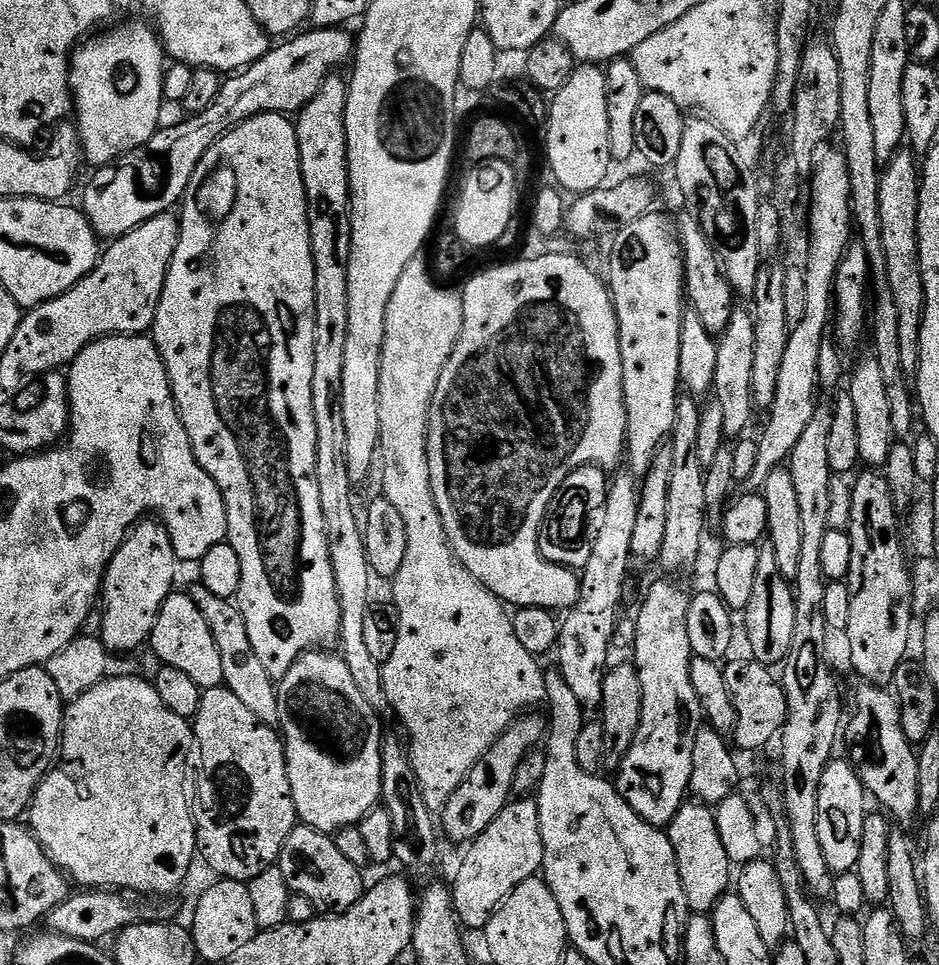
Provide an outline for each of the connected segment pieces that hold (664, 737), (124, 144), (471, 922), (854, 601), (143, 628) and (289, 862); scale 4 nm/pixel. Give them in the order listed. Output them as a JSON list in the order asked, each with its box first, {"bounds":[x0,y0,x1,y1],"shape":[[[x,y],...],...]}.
[{"bounds":[614,578,702,829],"shape":[[[664,578],[668,580],[656,580],[648,588],[648,593],[644,596],[644,601],[640,604],[640,613],[636,616],[636,657],[634,663],[637,670],[640,671],[640,681],[642,682],[642,718],[638,722],[638,734],[634,734],[634,742],[630,746],[630,750],[626,754],[626,758],[620,764],[620,771],[615,773],[614,783],[620,796],[630,805],[639,816],[648,824],[653,824],[658,829],[663,829],[674,818],[674,814],[678,814],[678,810],[686,802],[690,789],[690,774],[694,770],[694,738],[698,734],[698,730],[702,727],[702,709],[700,707],[700,699],[694,690],[694,682],[690,682],[690,666],[693,662],[692,647],[690,646],[690,634],[686,630],[686,618],[688,617],[688,601],[690,592],[687,592],[680,584],[675,584],[675,579]]]},{"bounds":[70,23,166,166],"shape":[[[117,23],[115,26],[112,26],[112,27],[117,26],[117,28],[109,27],[107,30],[104,30],[104,31],[109,30],[109,32],[101,31],[99,33],[99,35],[101,34],[101,36],[98,37],[97,40],[92,40],[93,38],[85,39],[83,43],[81,43],[79,47],[77,47],[76,51],[73,52],[72,58],[70,61],[70,87],[72,89],[72,99],[74,101],[74,117],[76,116],[76,128],[78,131],[80,131],[80,148],[81,149],[79,148],[79,151],[82,153],[82,156],[83,156],[82,151],[84,151],[85,158],[88,159],[90,163],[92,163],[92,166],[103,166],[105,164],[110,164],[114,160],[119,160],[120,157],[127,154],[127,152],[133,152],[135,148],[141,148],[143,144],[145,144],[146,142],[150,142],[150,138],[152,137],[153,134],[155,134],[155,132],[157,132],[157,130],[161,127],[161,124],[162,124],[162,121],[160,121],[160,111],[162,111],[163,108],[166,108],[166,101],[164,99],[164,70],[166,67],[166,53],[164,50],[163,44],[160,43],[159,35],[157,35],[157,33],[153,31],[153,29],[149,27],[147,23],[145,23],[146,25],[144,24],[120,24],[119,25],[119,24],[120,23]]]},{"bounds":[452,798,544,929],"shape":[[[516,798],[509,802],[487,830],[467,845],[465,852],[468,853],[452,881],[453,907],[463,927],[483,929],[506,897],[544,867],[542,826],[535,799]]]},{"bounds":[846,470,914,686],"shape":[[[864,470],[864,473],[857,478],[856,481],[851,481],[852,497],[850,498],[850,520],[846,529],[850,546],[853,547],[850,555],[850,568],[846,583],[850,590],[850,622],[848,623],[848,631],[846,633],[846,639],[848,639],[848,656],[852,659],[852,668],[861,677],[859,678],[863,683],[875,684],[877,686],[891,685],[894,678],[894,670],[898,670],[898,666],[903,664],[908,652],[908,639],[912,636],[912,620],[914,620],[914,613],[912,611],[912,574],[910,571],[910,564],[907,560],[904,561],[904,554],[906,556],[906,548],[902,543],[902,524],[896,521],[896,515],[898,515],[898,509],[896,503],[892,500],[890,494],[890,486],[886,482],[883,471],[880,470]]]},{"bounds":[98,518,176,653],"shape":[[[145,518],[132,529],[122,547],[114,554],[114,558],[108,563],[108,570],[104,573],[102,585],[102,608],[104,613],[100,616],[100,629],[98,635],[109,653],[132,652],[149,643],[152,639],[152,631],[158,622],[158,614],[166,602],[166,598],[172,595],[176,580],[176,551],[170,542],[170,534],[163,524],[152,518]]]},{"bounds":[278,823,366,914],"shape":[[[297,823],[286,838],[280,851],[278,867],[286,878],[286,886],[297,896],[310,898],[317,913],[339,914],[355,906],[366,891],[361,869],[354,866],[338,850],[335,839],[327,832],[320,832],[308,824]]]}]

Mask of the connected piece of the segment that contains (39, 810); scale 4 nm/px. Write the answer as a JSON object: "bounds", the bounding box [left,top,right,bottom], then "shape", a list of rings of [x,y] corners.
{"bounds":[26,675,198,898],"shape":[[[109,675],[101,684],[94,686],[94,690],[86,690],[86,694],[82,694],[77,700],[71,701],[64,709],[64,731],[60,733],[60,751],[58,753],[58,763],[44,777],[44,781],[36,788],[36,796],[32,800],[32,806],[26,813],[27,823],[30,825],[30,831],[35,836],[36,841],[44,847],[44,853],[47,854],[56,864],[57,868],[69,877],[73,885],[79,886],[84,890],[123,890],[128,894],[139,894],[144,898],[168,898],[176,892],[184,884],[184,879],[188,876],[188,871],[192,868],[192,859],[195,861],[198,856],[196,846],[196,822],[194,819],[193,809],[188,809],[188,796],[184,793],[184,783],[188,780],[188,755],[194,752],[194,728],[186,718],[178,718],[178,714],[174,714],[174,710],[166,710],[166,706],[162,702],[162,698],[158,698],[158,690],[155,683],[151,679],[143,680],[140,676],[115,676]]]}

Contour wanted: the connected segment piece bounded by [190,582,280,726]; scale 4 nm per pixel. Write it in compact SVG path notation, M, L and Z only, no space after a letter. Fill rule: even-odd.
M199 582L193 584L190 595L198 606L198 610L202 610L202 618L206 618L206 626L210 626L210 634L214 634L214 646L218 646L218 655L222 657L223 687L229 688L254 713L254 718L258 718L264 724L279 725L277 685L272 676L266 674L266 669L263 668L262 662L258 659L258 654L254 654L254 645L250 643L250 633L246 630L246 618L242 618L239 607L232 600L218 598L218 594L210 594L210 590L206 590Z

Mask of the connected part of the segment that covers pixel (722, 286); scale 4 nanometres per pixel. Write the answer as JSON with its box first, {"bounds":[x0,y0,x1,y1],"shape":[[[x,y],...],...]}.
{"bounds":[674,211,734,334],"shape":[[[691,211],[684,212],[680,221],[675,221],[674,227],[680,239],[680,253],[684,256],[684,295],[687,307],[698,314],[698,318],[702,318],[702,326],[706,326],[708,332],[718,334],[726,330],[726,322],[730,322],[734,307],[732,287],[724,276],[718,254],[714,254],[714,246],[710,246],[710,240],[706,238],[698,217]]]}

